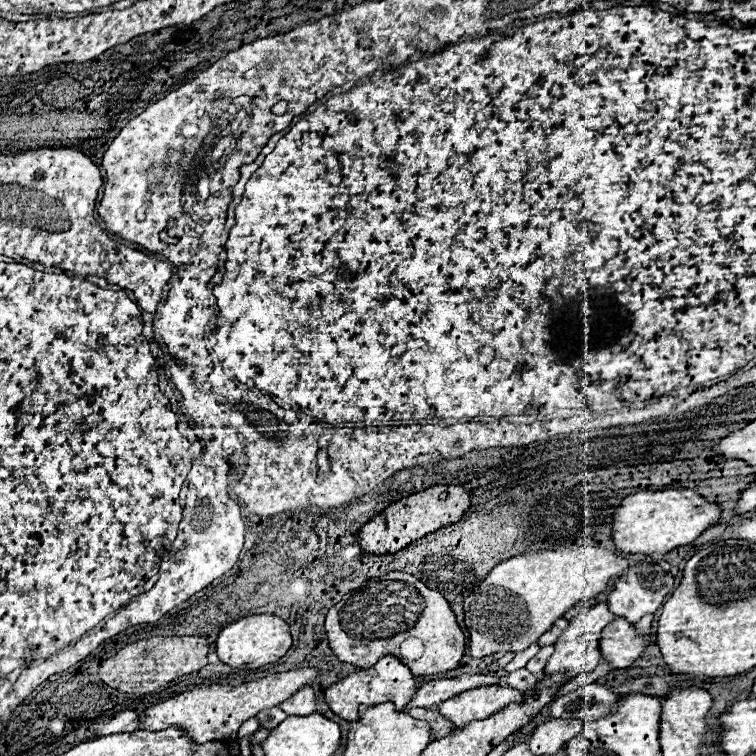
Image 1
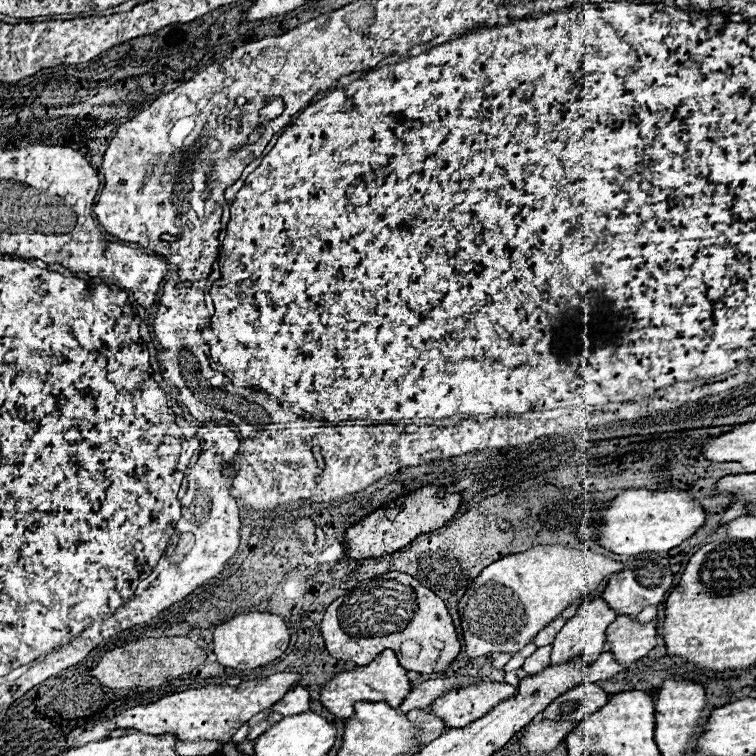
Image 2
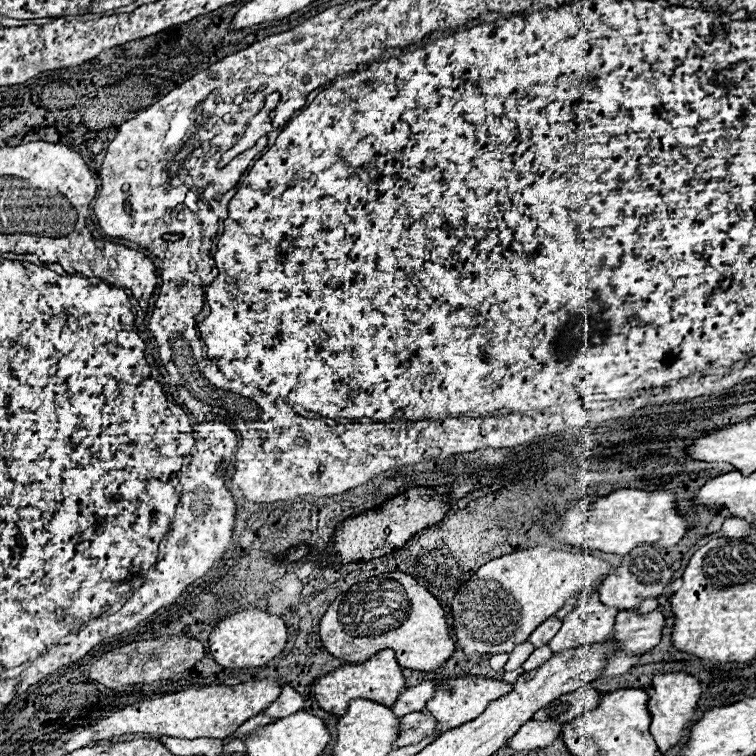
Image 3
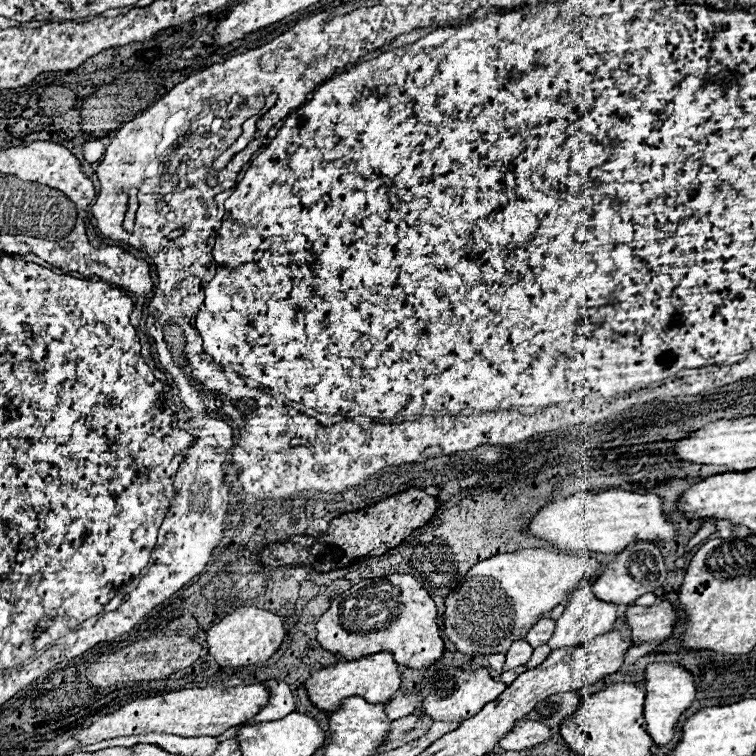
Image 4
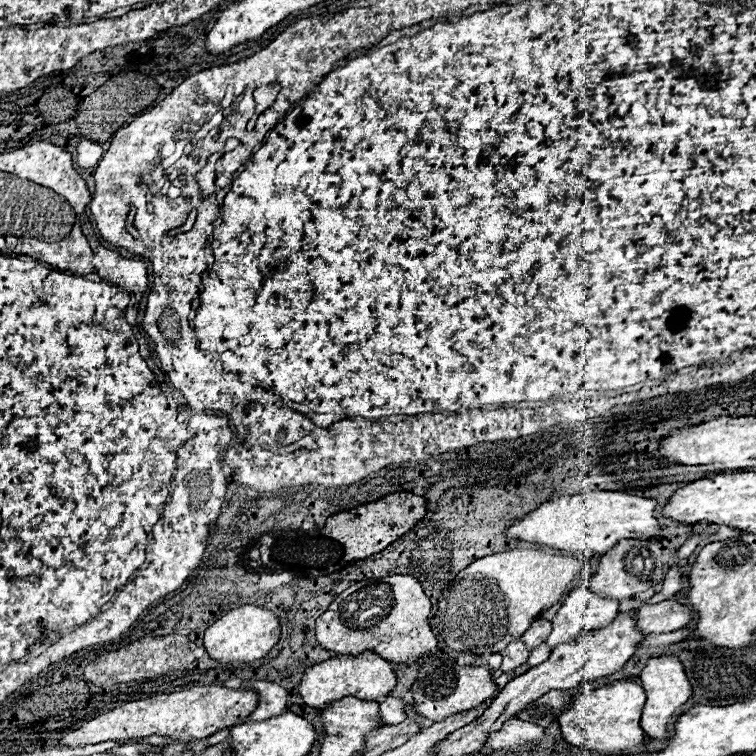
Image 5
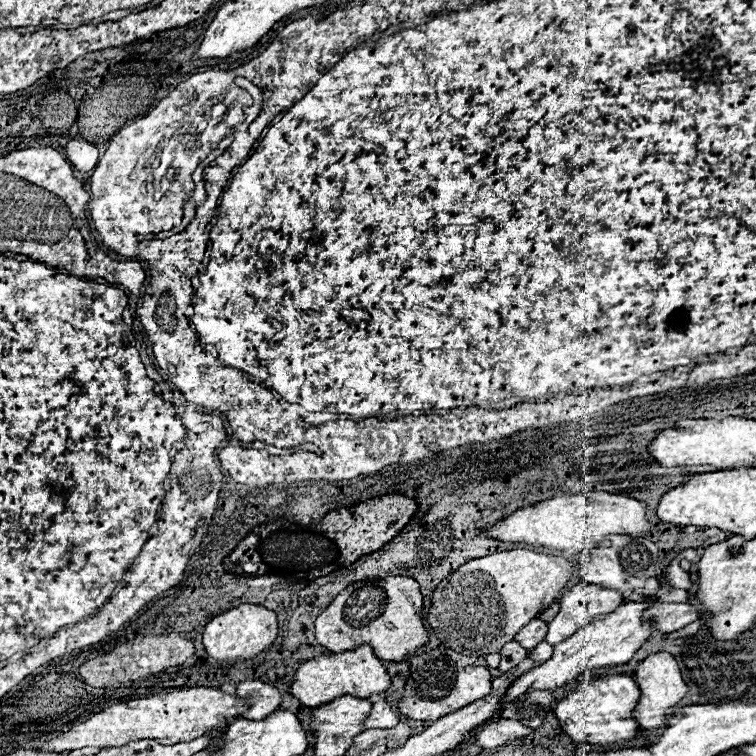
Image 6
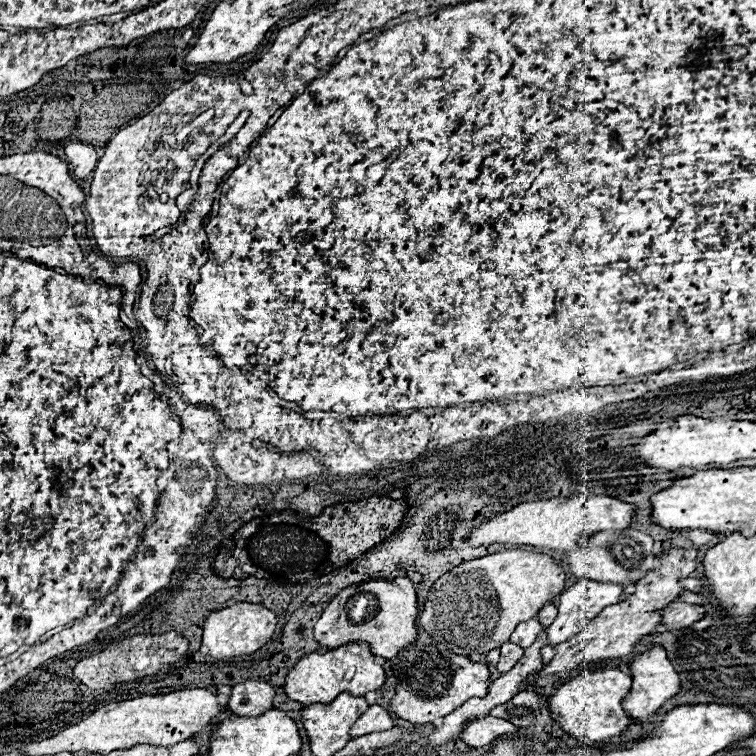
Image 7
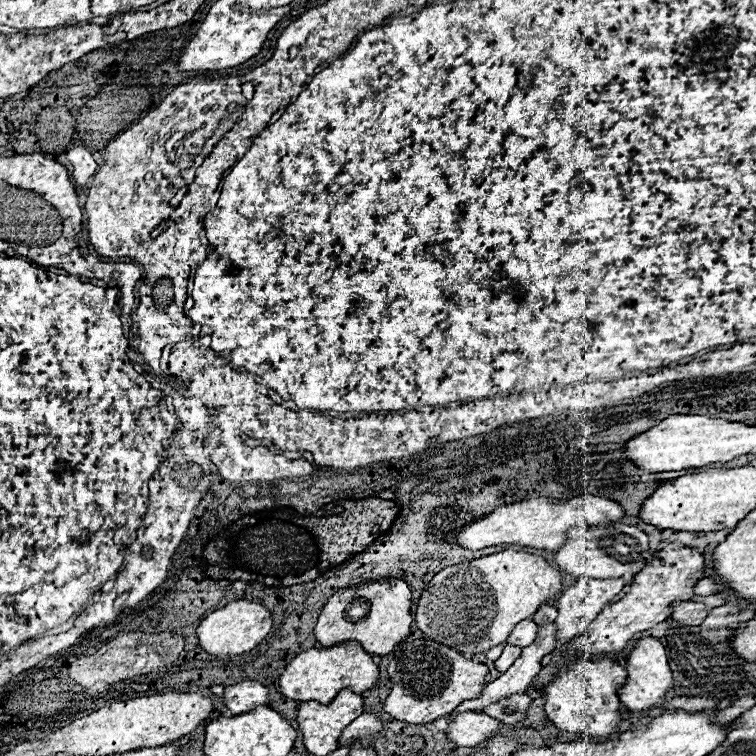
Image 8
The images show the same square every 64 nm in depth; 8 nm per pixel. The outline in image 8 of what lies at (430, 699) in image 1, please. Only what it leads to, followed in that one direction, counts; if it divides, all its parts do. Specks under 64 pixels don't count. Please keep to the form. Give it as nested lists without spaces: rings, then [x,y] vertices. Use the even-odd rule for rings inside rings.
[[[364,712],[360,714],[352,724],[348,724],[340,738],[338,738],[338,748],[346,746],[348,742],[352,742],[354,738],[364,738],[364,736],[370,736],[370,734],[376,734],[378,730],[382,730],[382,722],[378,720],[376,714],[370,714],[370,712]]]

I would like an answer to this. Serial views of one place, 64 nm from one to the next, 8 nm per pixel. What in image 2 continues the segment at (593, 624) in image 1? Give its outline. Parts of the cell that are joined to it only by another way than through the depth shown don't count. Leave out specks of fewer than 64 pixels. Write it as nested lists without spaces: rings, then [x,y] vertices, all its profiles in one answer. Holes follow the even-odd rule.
[[[584,598],[578,612],[566,620],[564,628],[552,642],[550,664],[564,662],[568,656],[584,654],[592,662],[604,652],[606,628],[618,614],[602,598]]]

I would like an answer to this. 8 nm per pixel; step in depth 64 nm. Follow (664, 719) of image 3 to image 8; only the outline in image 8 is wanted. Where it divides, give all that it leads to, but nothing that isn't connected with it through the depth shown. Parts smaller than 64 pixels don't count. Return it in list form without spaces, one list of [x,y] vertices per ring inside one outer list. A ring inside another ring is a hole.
[[[644,636],[632,646],[630,656],[626,660],[626,672],[628,672],[626,682],[624,682],[624,686],[618,688],[618,692],[620,692],[618,696],[620,696],[620,702],[624,704],[624,708],[628,708],[632,712],[646,712],[652,706],[656,706],[656,704],[660,706],[664,702],[664,696],[672,686],[672,672],[668,668],[664,646],[656,638]]]

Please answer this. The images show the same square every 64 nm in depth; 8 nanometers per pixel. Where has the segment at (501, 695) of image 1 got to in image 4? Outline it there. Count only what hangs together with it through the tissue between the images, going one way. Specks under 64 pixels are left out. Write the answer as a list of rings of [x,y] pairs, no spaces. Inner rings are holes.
[[[436,662],[436,664],[426,668],[424,680],[422,680],[422,686],[420,686],[424,714],[430,716],[432,720],[440,720],[440,722],[472,718],[488,702],[492,702],[492,698],[500,696],[502,692],[504,692],[504,684],[492,680],[492,676],[488,674],[488,668],[464,670],[464,668],[446,666],[442,662]]]

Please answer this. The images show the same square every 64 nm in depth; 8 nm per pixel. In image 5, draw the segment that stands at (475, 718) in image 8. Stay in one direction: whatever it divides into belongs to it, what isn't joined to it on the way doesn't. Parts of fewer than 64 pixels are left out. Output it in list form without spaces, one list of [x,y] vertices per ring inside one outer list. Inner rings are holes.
[[[512,718],[512,720],[504,722],[504,726],[500,730],[492,732],[486,738],[486,746],[494,748],[494,750],[500,750],[500,748],[512,750],[512,748],[516,748],[520,744],[540,740],[542,736],[544,736],[544,728],[534,726],[532,722],[522,722],[522,720]]]

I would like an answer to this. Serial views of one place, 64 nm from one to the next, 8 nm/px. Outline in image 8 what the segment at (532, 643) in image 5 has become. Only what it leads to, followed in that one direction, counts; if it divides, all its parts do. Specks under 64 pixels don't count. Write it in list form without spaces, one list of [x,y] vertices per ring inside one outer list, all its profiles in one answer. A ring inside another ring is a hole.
[[[524,620],[524,622],[516,624],[516,628],[512,630],[512,634],[506,638],[506,644],[524,648],[524,646],[528,646],[528,644],[536,638],[536,630],[538,630],[538,628],[540,628],[540,626],[536,626],[532,620]]]

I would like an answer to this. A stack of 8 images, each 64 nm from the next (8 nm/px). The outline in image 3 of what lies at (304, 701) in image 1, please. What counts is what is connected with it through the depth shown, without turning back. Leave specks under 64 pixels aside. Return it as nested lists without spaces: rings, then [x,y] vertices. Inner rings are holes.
[[[282,684],[280,686],[280,696],[276,698],[276,702],[272,702],[272,706],[268,706],[262,714],[264,716],[272,716],[272,718],[284,718],[288,714],[294,714],[298,710],[302,710],[302,704],[304,704],[304,698],[288,684]]]

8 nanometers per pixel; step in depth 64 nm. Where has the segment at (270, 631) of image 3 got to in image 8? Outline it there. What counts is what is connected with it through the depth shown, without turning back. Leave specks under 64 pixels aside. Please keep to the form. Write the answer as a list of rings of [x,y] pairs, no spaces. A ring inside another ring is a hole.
[[[232,600],[224,608],[210,612],[196,628],[196,636],[198,636],[198,644],[206,652],[214,656],[224,656],[224,654],[250,652],[266,638],[270,628],[272,628],[272,614],[266,606],[250,600]]]

